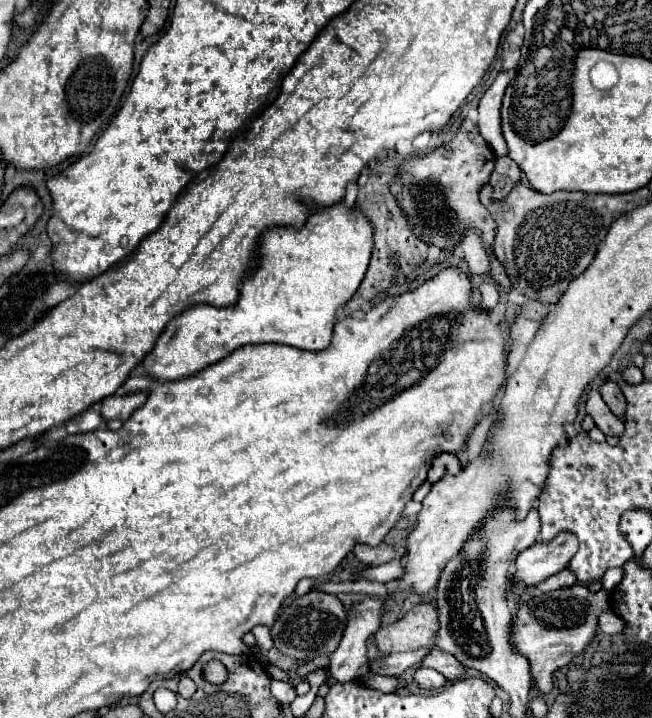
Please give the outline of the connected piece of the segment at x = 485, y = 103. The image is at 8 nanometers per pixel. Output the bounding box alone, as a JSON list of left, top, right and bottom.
[479,72,509,158]

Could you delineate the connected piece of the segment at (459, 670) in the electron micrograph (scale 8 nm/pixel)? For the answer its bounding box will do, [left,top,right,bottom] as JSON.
[421,650,465,682]

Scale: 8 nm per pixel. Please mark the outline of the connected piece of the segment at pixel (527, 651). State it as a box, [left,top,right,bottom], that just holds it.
[513,584,611,694]

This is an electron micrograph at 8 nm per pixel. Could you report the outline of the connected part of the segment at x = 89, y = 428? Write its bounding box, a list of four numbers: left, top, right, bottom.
[65,408,103,434]

